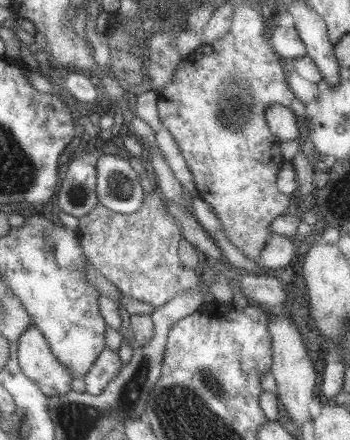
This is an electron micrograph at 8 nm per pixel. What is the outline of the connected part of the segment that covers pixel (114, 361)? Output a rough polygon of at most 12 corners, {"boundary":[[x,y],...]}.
{"boundary":[[108,347],[84,376],[86,392],[104,389],[124,367],[117,350]]}

